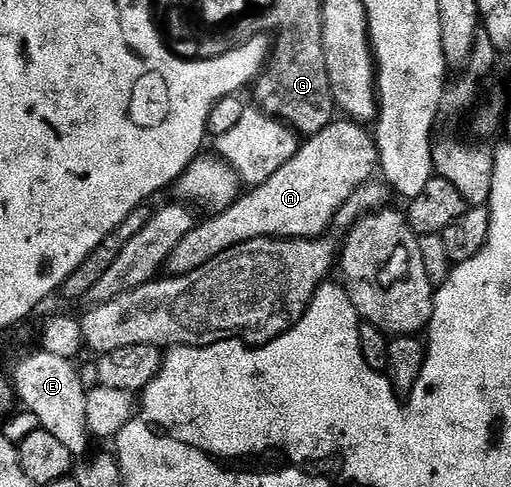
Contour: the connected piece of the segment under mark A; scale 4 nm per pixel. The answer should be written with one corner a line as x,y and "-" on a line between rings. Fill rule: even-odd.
354,120
332,121
321,132
310,135
288,163
278,168
260,186
240,193
229,208
212,213
200,221
173,248
165,270
168,275
197,272
201,264
209,264
213,256
229,252
237,244
258,238
301,238
310,240
328,233
335,213
345,205
357,188
376,177
379,148
375,139

